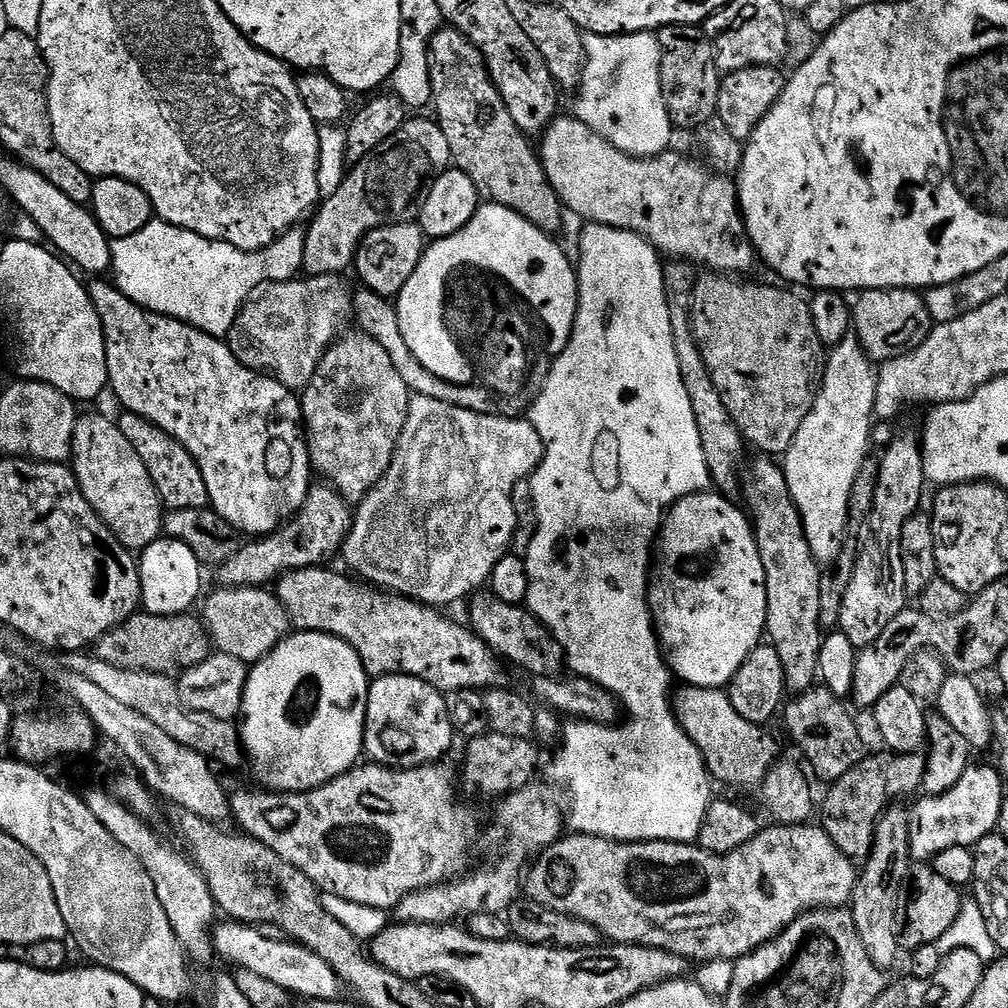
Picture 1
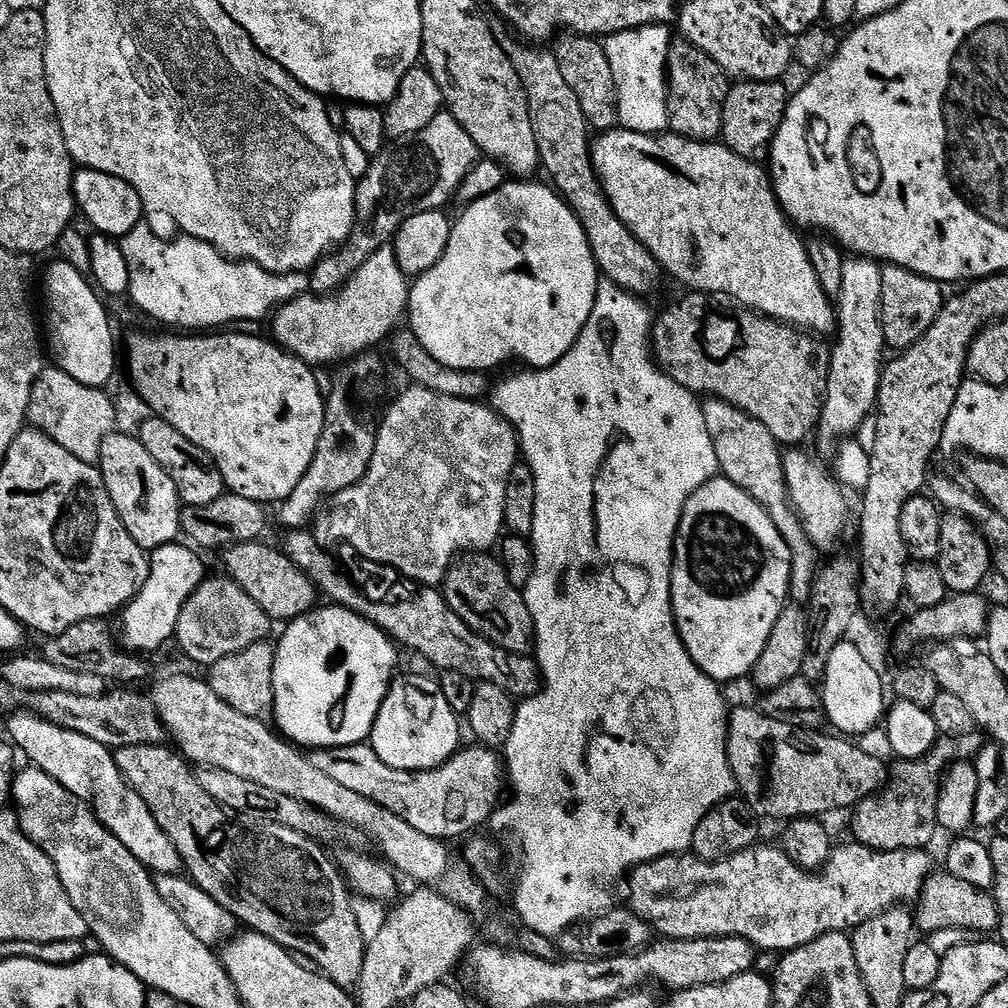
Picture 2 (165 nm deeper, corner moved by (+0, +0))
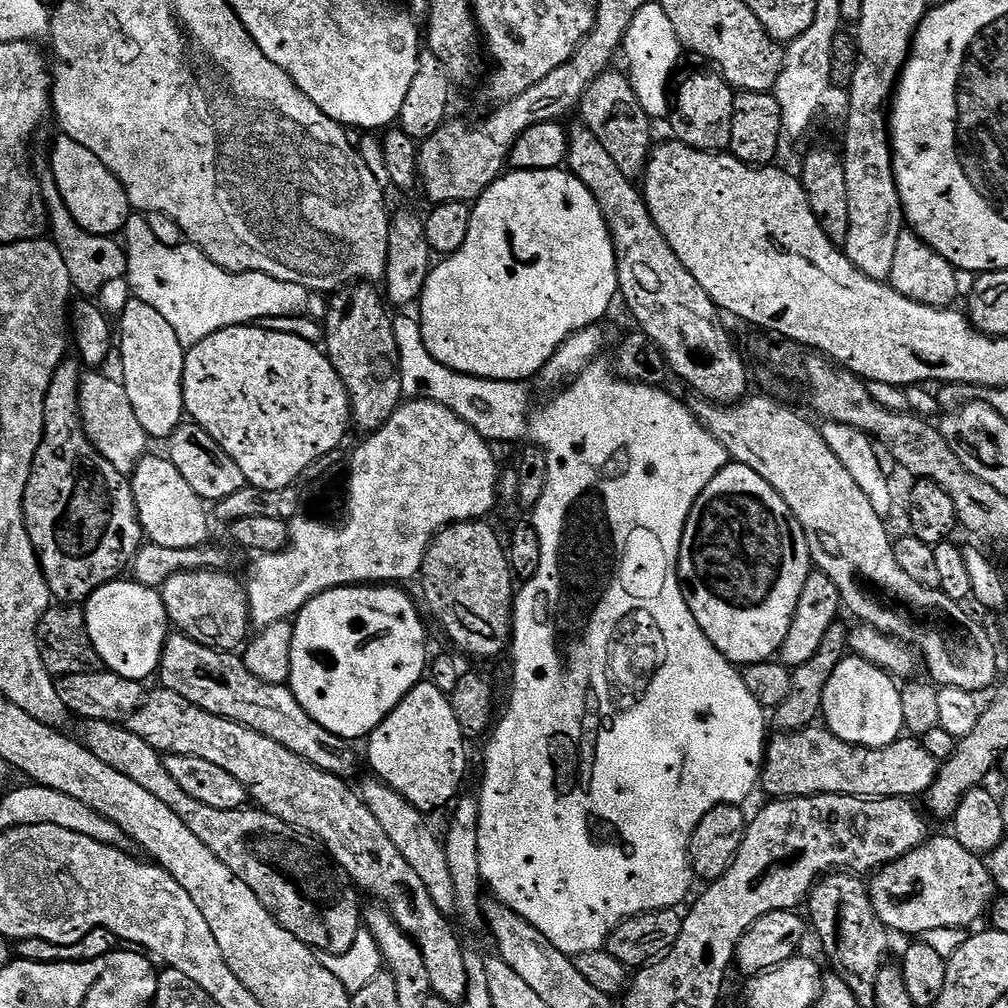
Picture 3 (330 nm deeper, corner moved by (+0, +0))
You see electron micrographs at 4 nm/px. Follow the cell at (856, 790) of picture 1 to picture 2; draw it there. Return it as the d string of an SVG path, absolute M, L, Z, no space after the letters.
M969 730L963 734L944 734L934 748L918 760L899 761L879 791L861 800L852 816L852 832L855 843L865 844L879 852L902 850L903 848L927 849L928 843L938 833L938 794L944 774L953 761L972 760L980 755L986 740L979 731Z

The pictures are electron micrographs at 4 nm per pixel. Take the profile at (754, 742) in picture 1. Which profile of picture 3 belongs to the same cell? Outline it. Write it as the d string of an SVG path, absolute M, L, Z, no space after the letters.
M824 726L773 737L767 741L762 765L762 788L772 798L818 794L863 796L866 800L883 800L885 796L917 798L927 793L938 771L937 760L916 738L901 738L885 748L863 748L847 744Z

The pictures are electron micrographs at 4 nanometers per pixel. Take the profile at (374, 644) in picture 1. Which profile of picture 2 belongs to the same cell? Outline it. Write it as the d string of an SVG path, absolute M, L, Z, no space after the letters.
M259 539L229 545L224 551L225 572L272 617L273 621L291 622L317 607L316 584L279 547L271 548Z

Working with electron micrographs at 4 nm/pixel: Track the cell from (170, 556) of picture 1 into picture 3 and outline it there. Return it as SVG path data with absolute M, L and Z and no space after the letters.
M117 578L103 584L83 601L86 630L101 665L122 678L141 682L155 677L160 670L164 644L170 635L170 621L159 591L132 578Z

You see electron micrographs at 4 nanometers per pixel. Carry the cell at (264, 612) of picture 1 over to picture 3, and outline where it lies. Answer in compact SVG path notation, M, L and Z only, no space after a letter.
M228 570L180 572L165 581L159 593L177 633L190 637L202 646L216 648L219 652L239 649L249 639L248 628L253 627L253 622L248 590L231 574Z

